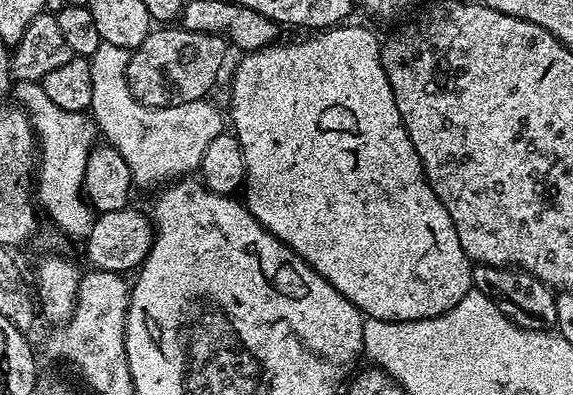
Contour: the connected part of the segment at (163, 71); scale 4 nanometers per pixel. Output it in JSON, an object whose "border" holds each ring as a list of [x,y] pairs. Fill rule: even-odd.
{"border":[[[156,28],[129,56],[130,92],[143,105],[158,108],[190,104],[205,97],[224,66],[230,46],[218,34],[199,34],[183,28]]]}

